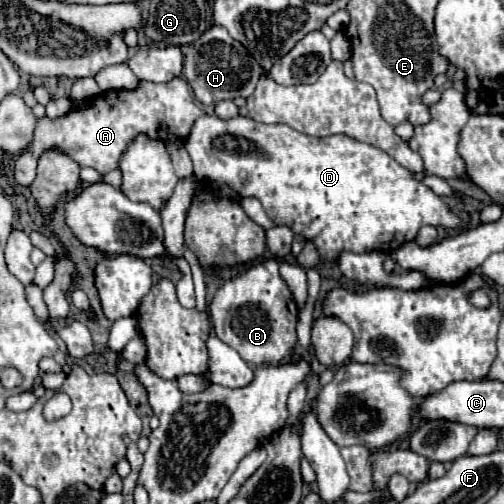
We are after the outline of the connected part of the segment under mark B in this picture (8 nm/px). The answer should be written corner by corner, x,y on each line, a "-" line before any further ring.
275,259
261,261
223,283
209,305
209,319
215,335
231,345
249,365
277,365
291,357
297,335
297,305
279,275
279,263

